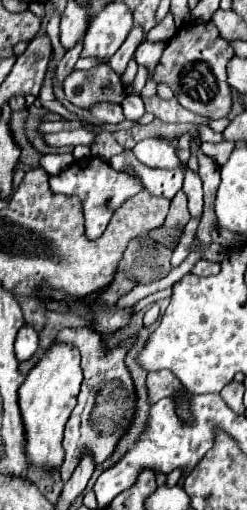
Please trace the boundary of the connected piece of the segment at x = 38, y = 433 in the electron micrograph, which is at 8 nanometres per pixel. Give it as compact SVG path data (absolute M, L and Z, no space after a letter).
M53 344L31 368L23 386L19 388L19 408L27 432L25 452L29 462L33 462L39 468L59 468L65 458L61 440L63 440L63 428L77 404L79 386L83 380L79 362L81 354L75 346Z

